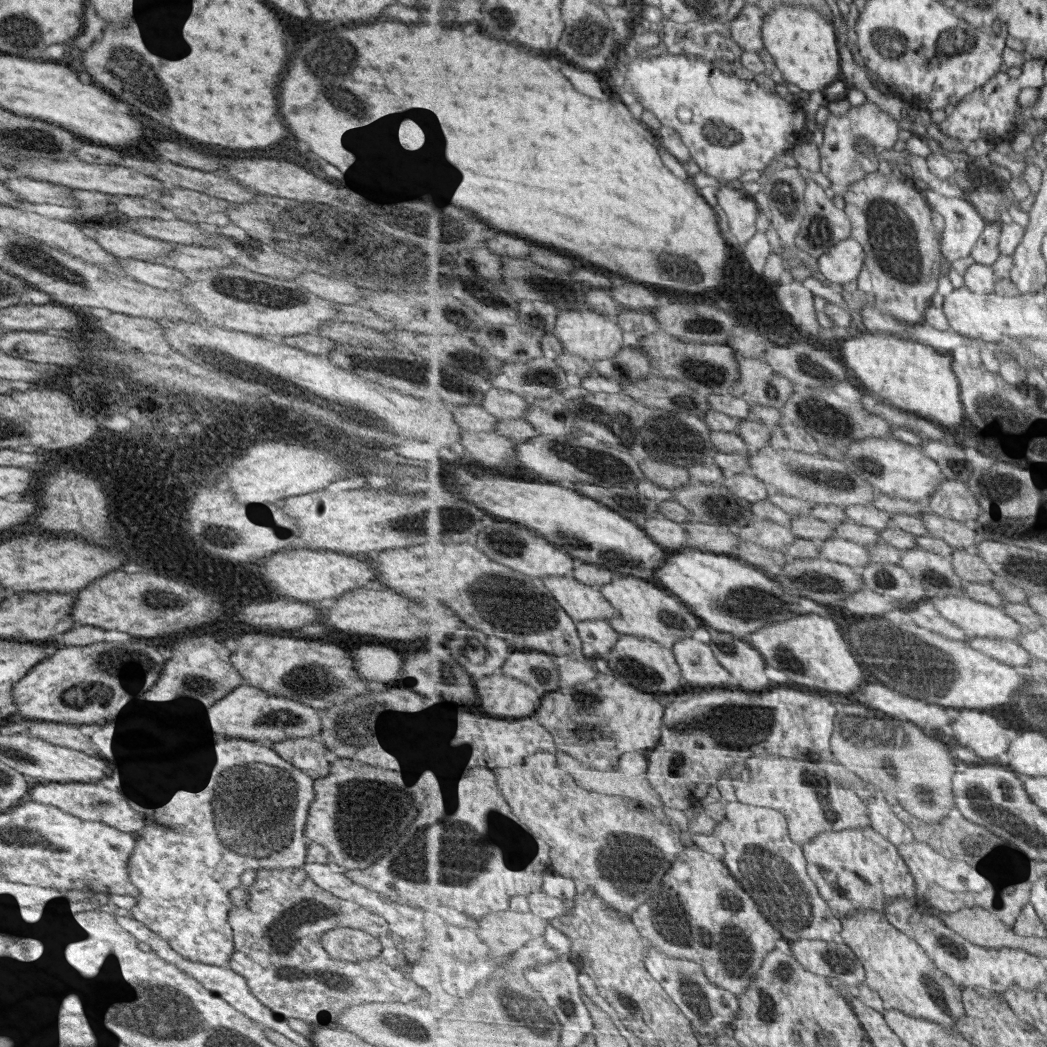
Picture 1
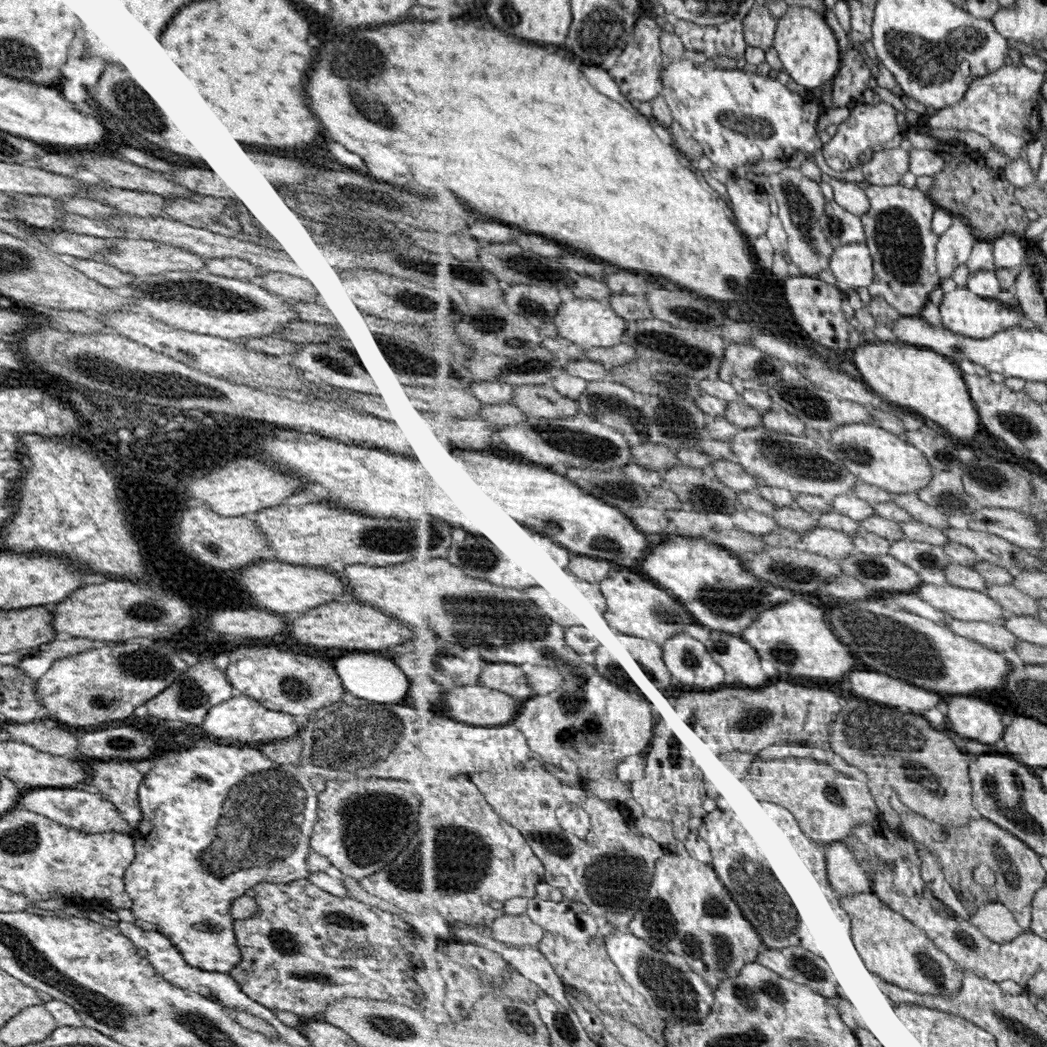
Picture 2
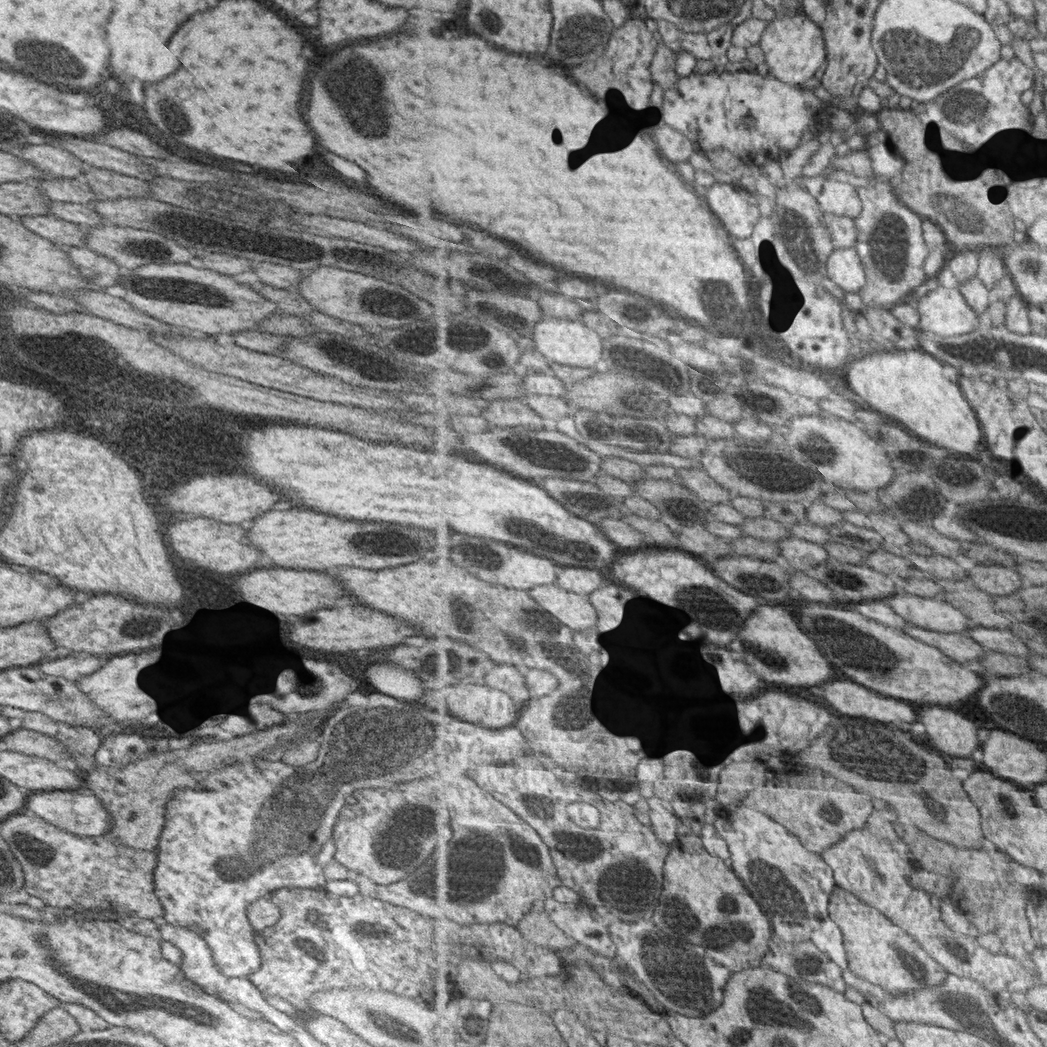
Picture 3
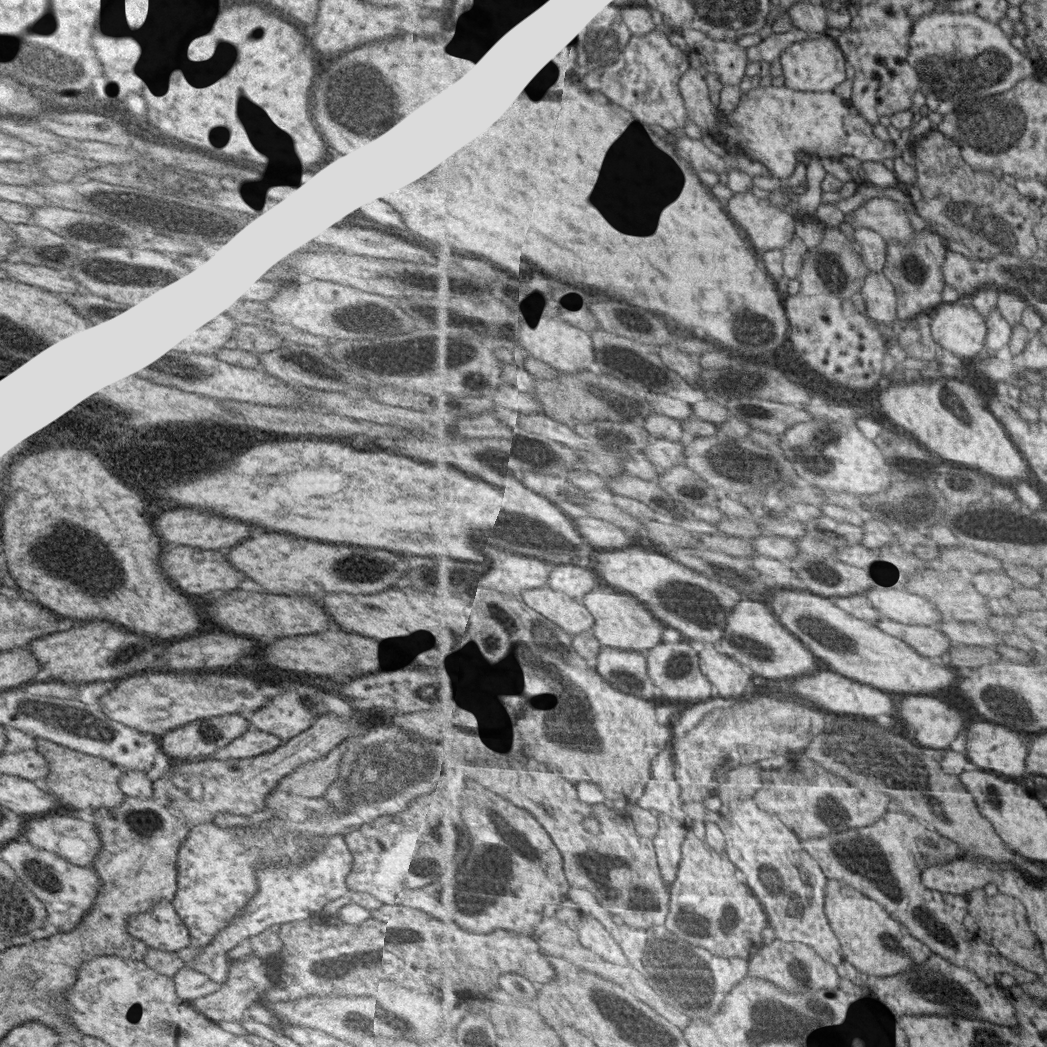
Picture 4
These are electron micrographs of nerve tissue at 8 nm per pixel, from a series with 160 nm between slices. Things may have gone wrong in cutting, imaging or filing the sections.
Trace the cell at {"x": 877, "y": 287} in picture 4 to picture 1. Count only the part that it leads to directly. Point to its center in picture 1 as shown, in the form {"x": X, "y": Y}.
{"x": 843, "y": 265}

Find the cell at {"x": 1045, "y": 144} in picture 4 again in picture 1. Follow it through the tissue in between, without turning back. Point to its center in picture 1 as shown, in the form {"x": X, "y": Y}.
{"x": 988, "y": 114}

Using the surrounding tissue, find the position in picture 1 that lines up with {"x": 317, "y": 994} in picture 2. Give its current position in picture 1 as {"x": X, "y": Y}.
{"x": 320, "y": 992}

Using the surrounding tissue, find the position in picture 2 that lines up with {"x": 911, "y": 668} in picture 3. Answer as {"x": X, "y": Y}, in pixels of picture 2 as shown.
{"x": 916, "y": 653}

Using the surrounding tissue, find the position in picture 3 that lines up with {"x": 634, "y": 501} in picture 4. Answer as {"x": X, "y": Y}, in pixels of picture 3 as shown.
{"x": 628, "y": 499}

